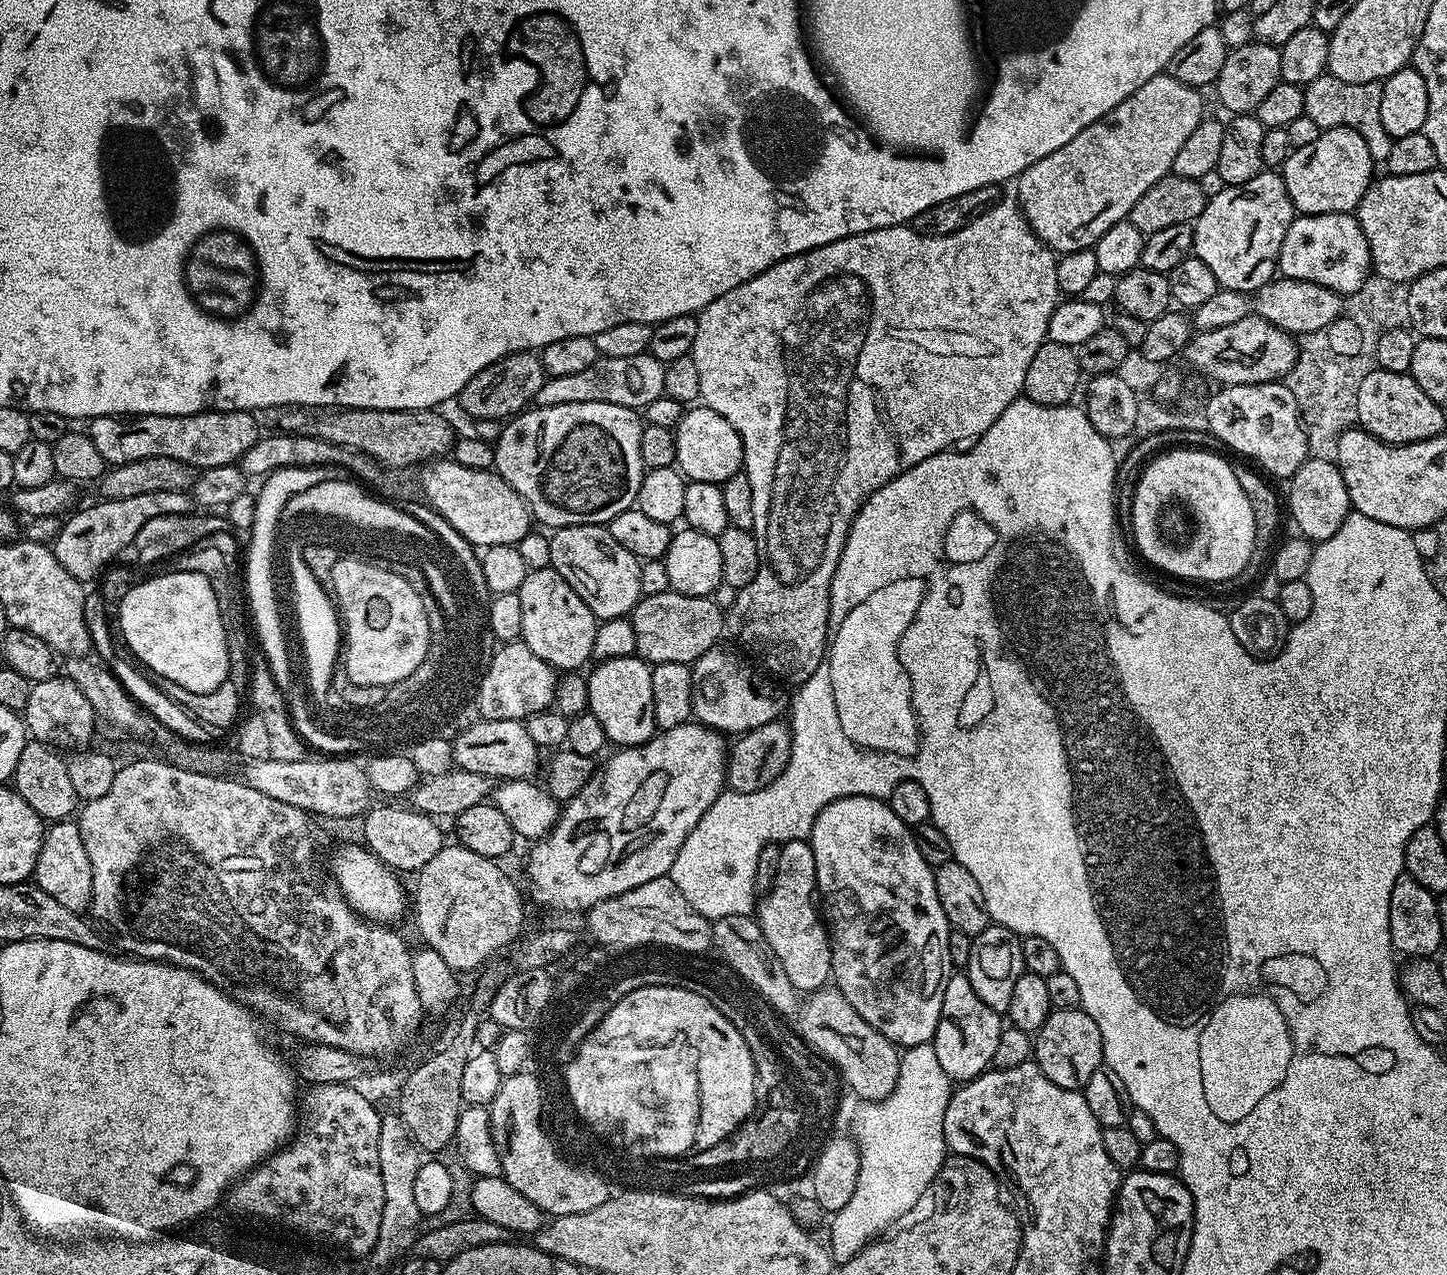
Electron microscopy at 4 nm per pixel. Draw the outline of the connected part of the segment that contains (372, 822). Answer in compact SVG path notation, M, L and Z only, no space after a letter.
M392 802L385 804L388 804L385 808L372 806L363 813L363 843L388 868L400 874L415 874L422 866L426 866L426 862L430 862L430 858L434 858L434 854L438 854L438 850L446 846L444 832L436 825L439 823L425 812L418 812L411 806L395 808Z

